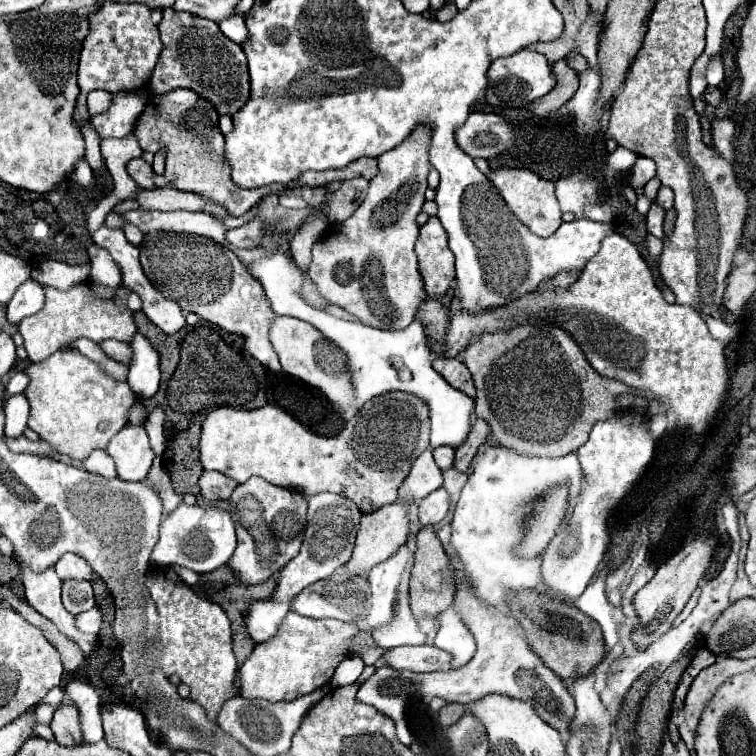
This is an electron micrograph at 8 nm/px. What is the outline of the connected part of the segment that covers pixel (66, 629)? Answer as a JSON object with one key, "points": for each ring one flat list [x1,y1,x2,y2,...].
{"points":[[48,569,44,573,32,573,32,571,26,573,28,605,32,605,38,613,48,617,68,639,72,639,88,655,98,647,96,635,86,635,78,631,74,615,68,613,60,601,60,589,62,581,58,579,54,569]]}

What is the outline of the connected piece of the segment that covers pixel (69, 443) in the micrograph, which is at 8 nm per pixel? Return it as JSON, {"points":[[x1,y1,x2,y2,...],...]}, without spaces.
{"points":[[60,349,26,369,30,385,24,395,30,401,28,427,48,441,64,459,84,461,94,449,106,449,110,439,128,423,128,411,136,393,126,381,116,381,100,365,78,349]]}

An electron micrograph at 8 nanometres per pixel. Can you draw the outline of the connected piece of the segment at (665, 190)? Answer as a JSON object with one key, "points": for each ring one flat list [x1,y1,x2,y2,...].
{"points":[[660,187,658,191,658,197,656,197,656,203,660,203,664,209,670,209,672,203,674,203,674,193,670,187]]}

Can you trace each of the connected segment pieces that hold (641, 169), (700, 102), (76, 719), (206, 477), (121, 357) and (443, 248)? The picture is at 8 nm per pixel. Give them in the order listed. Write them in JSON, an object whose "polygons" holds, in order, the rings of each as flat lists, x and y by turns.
{"polygons":[[[638,157,636,165,632,167,632,175,630,175,630,187,634,187,636,191,640,191,652,177,656,175,656,165,650,159]],[[706,51,702,53,702,57,694,63,694,69,692,69,692,81,690,81,690,95,694,99,694,105,698,107,696,113,700,117,706,117,706,101,702,99,704,91,706,91,706,83,704,83,704,67,708,65,708,59,712,55,708,55]],[[72,705,58,707,50,727,54,731,56,741,64,747,74,747,74,745,80,745,84,741,82,729,80,729,80,711]],[[204,471,202,477,200,477,200,493,210,499,210,501,216,501,216,499,230,499,234,487,238,483,218,471]],[[110,339,110,341,104,341,100,347,110,359,114,359,118,363,124,363,124,365,130,365,130,361,132,361,132,347,128,343,120,343,120,341,112,341]],[[430,217,426,225,420,227,416,241,418,271,424,279,428,297,442,297,452,285,454,273,454,253,448,247,448,233,444,231,438,217]]]}

